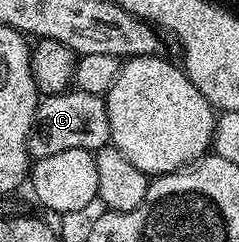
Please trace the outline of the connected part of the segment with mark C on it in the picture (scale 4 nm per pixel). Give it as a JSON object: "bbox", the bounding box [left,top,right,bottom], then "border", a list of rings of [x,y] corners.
{"bbox":[26,90,110,160],"border":[[[67,90],[55,96],[42,96],[26,139],[26,151],[34,160],[60,154],[60,150],[97,152],[110,144],[106,101],[96,93]]]}

